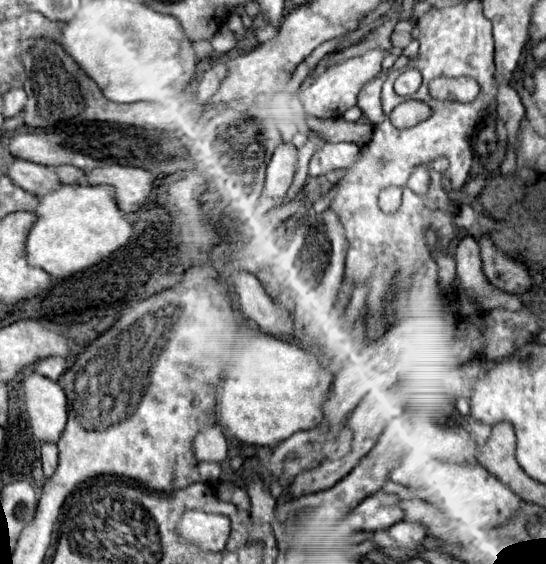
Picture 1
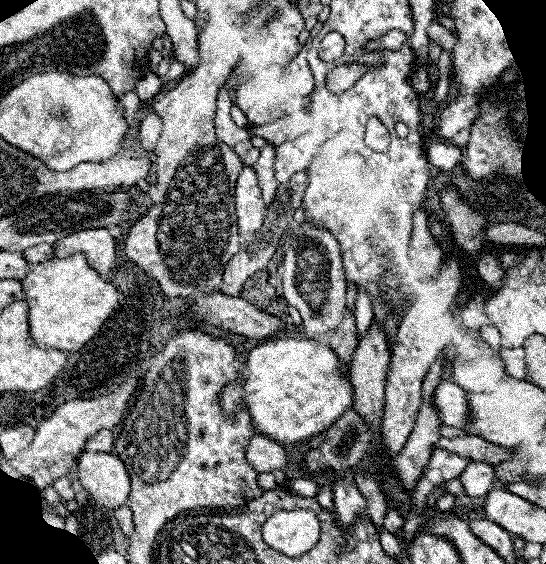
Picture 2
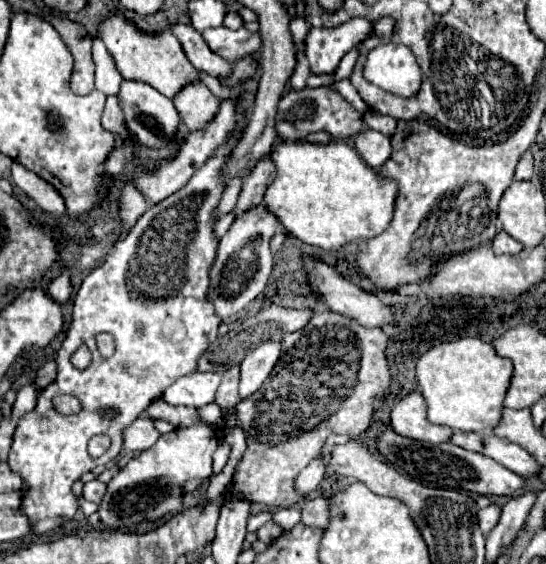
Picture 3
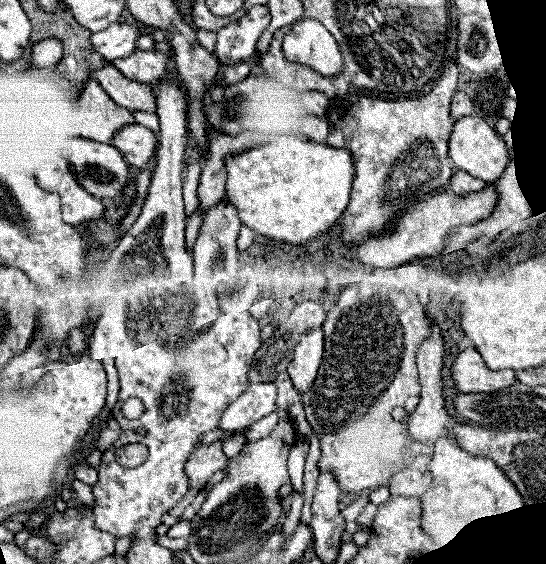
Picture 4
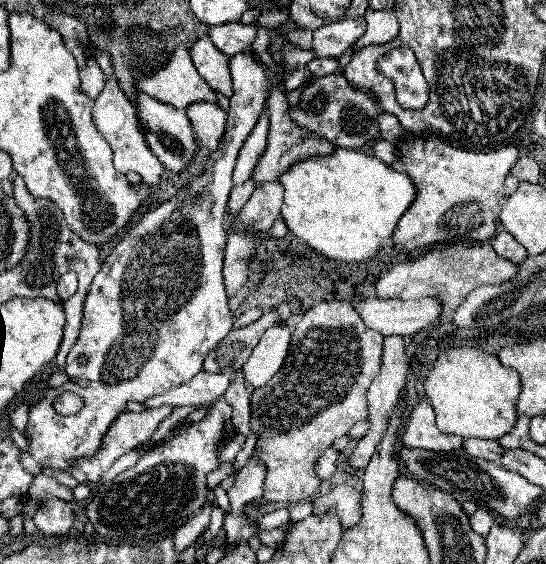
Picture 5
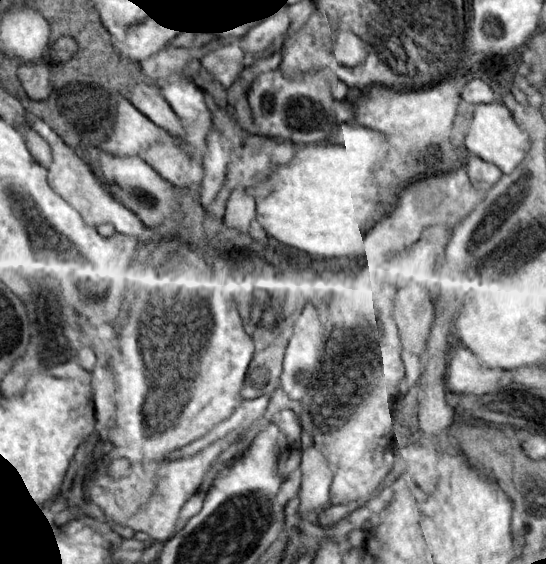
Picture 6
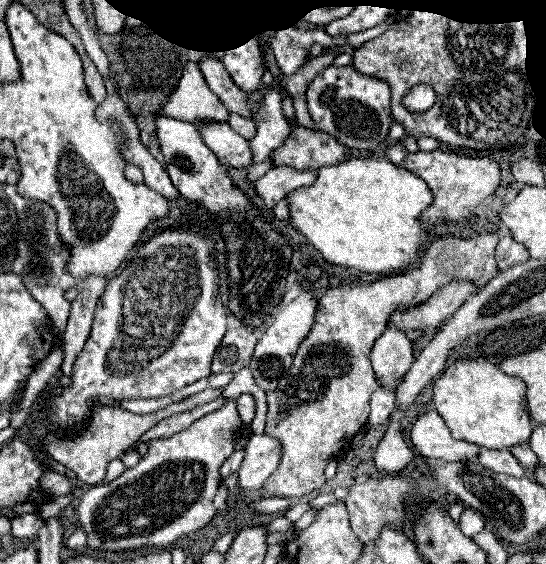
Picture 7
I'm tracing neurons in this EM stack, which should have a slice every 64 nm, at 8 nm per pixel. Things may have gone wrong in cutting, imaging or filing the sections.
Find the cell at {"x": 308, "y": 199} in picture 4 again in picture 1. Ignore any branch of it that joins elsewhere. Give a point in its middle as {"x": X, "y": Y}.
{"x": 271, "y": 391}

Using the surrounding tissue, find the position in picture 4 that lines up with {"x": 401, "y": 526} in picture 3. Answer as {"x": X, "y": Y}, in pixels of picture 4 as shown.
{"x": 487, "y": 476}

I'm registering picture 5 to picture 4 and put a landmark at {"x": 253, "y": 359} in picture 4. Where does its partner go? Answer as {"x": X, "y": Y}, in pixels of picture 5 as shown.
{"x": 211, "y": 347}

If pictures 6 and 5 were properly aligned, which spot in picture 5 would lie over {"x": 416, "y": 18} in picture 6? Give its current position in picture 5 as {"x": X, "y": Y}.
{"x": 489, "y": 83}

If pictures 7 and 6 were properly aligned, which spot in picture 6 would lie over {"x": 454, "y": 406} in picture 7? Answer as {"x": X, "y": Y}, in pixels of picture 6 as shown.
{"x": 485, "y": 340}

